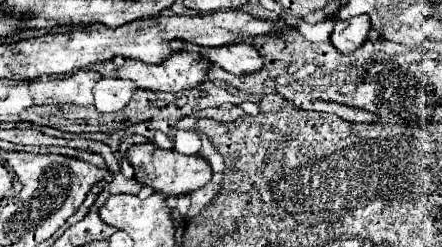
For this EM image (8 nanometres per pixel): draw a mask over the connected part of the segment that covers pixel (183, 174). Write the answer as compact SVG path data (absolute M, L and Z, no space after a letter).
M140 144L132 146L128 150L128 162L136 170L136 180L144 186L152 186L156 192L162 192L166 196L180 196L190 194L194 190L204 188L212 178L212 168L202 156L184 156L176 150L162 150L154 144Z

